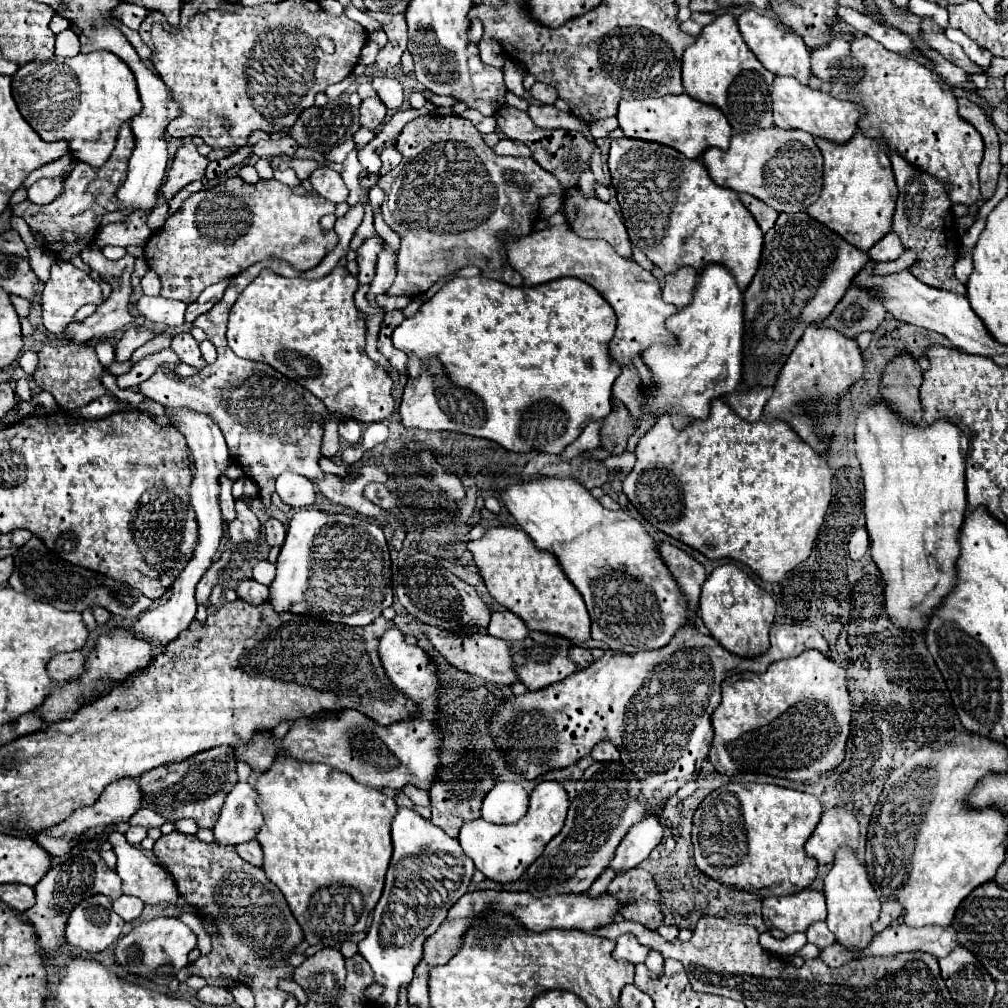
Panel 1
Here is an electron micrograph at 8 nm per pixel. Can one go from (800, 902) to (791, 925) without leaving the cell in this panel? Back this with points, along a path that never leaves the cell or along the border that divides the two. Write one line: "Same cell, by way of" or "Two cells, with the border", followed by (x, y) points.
Same cell, by way of (790, 924)

